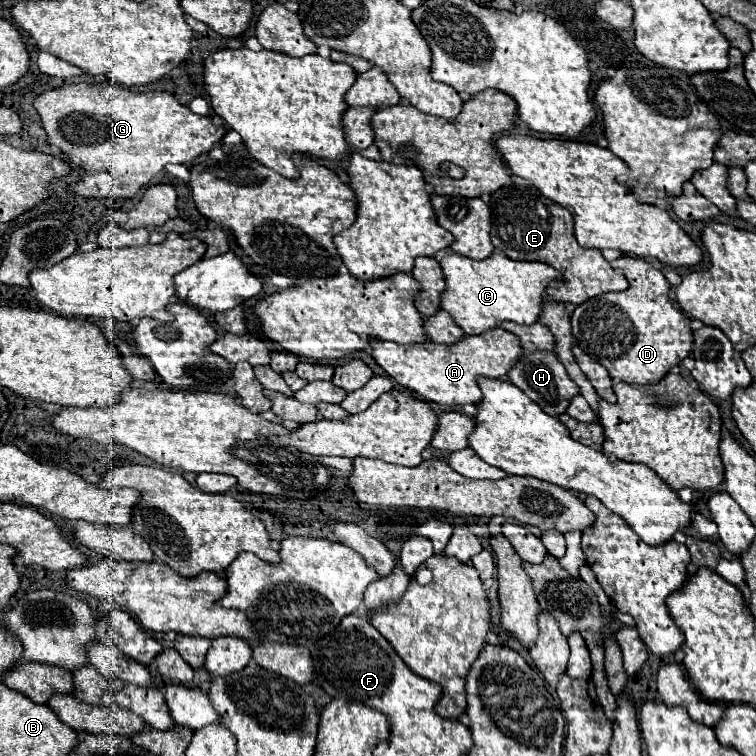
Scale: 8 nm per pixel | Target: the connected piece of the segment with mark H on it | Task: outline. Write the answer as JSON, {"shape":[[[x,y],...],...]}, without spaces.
{"shape":[[[530,353],[520,359],[520,365],[508,373],[510,383],[514,383],[518,389],[522,389],[534,403],[540,405],[540,409],[552,417],[560,417],[566,413],[572,397],[580,393],[578,385],[568,377],[564,365],[558,361],[554,353]]]}

